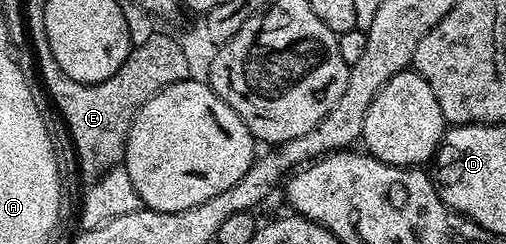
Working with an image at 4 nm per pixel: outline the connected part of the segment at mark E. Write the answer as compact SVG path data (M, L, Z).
M153 34L141 43L138 41L121 68L103 82L73 80L57 64L49 46L33 52L33 58L39 64L48 99L67 125L79 162L79 177L87 184L99 181L124 161L128 132L140 107L165 87L190 79L183 48L176 37L167 34Z

